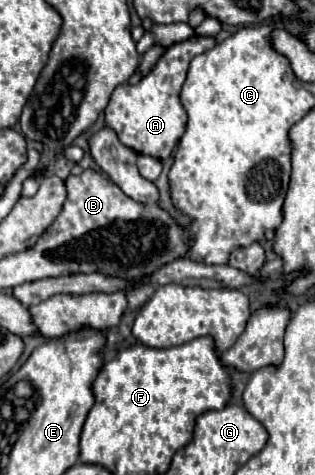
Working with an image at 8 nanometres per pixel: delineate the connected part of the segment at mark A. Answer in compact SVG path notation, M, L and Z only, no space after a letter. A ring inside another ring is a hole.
M193 36L189 40L177 42L165 50L165 54L159 58L155 68L143 76L139 84L121 84L115 88L111 94L111 100L105 108L105 124L113 128L119 136L119 140L135 150L137 154L147 154L153 158L167 158L179 138L183 136L187 128L187 112L181 106L179 94L181 88L187 80L187 70L191 60L197 54L203 54L215 46L215 38L205 38L205 36Z

